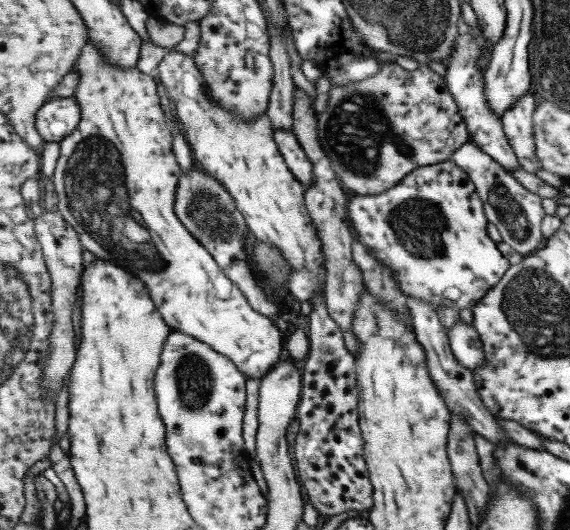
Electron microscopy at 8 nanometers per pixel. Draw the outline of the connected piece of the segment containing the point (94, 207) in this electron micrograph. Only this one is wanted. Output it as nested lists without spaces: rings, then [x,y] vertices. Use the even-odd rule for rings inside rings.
[[[93,39],[87,41],[87,46],[83,49],[83,56],[79,59],[78,66],[76,66],[75,70],[79,72],[81,81],[79,81],[79,87],[77,87],[77,92],[74,96],[83,108],[83,118],[78,128],[75,129],[75,132],[59,143],[60,156],[53,175],[53,184],[58,196],[58,210],[60,214],[78,232],[85,250],[91,252],[97,258],[107,260],[115,266],[122,267],[127,272],[145,281],[145,285],[149,287],[151,297],[154,298],[155,305],[162,311],[163,318],[171,329],[189,334],[211,345],[219,353],[227,355],[227,357],[235,362],[238,369],[247,375],[247,378],[263,380],[263,377],[267,376],[267,373],[271,372],[271,369],[275,369],[275,365],[279,364],[279,361],[283,361],[281,360],[281,354],[283,354],[284,350],[281,343],[281,330],[277,328],[274,320],[271,320],[267,315],[262,315],[258,310],[254,309],[254,306],[251,306],[247,295],[243,293],[241,287],[235,281],[231,280],[230,275],[223,271],[222,267],[219,267],[219,264],[214,260],[214,256],[210,254],[206,246],[198,238],[195,238],[175,213],[180,186],[179,178],[182,177],[182,166],[177,160],[177,155],[173,148],[175,137],[173,137],[173,131],[171,132],[171,128],[169,128],[167,116],[165,116],[163,106],[161,106],[161,100],[159,100],[159,90],[157,90],[159,86],[155,82],[155,75],[144,74],[136,67],[117,67],[117,65],[113,65],[99,51],[99,47],[95,45]]]

